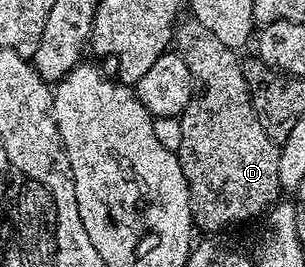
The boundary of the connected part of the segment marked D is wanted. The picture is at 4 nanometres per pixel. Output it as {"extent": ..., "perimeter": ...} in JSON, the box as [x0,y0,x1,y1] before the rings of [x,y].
{"extent":[172,17,280,233],"perimeter":[[[190,17],[188,21],[179,22],[177,24],[174,38],[172,40],[173,46],[176,48],[178,54],[184,57],[184,65],[188,65],[188,69],[192,73],[196,84],[197,93],[192,97],[192,101],[188,105],[188,109],[180,117],[182,124],[182,133],[177,140],[176,154],[178,157],[178,164],[186,178],[186,184],[190,190],[190,210],[194,212],[194,226],[195,228],[204,230],[206,233],[218,233],[214,231],[222,231],[225,227],[230,227],[233,223],[246,223],[249,219],[257,220],[259,217],[266,214],[275,203],[280,199],[280,188],[278,186],[278,170],[280,169],[280,157],[278,152],[280,150],[279,144],[273,143],[268,137],[268,133],[264,129],[264,125],[260,125],[256,109],[252,105],[252,97],[250,96],[250,86],[248,81],[244,81],[244,73],[242,72],[242,64],[240,62],[240,55],[235,48],[224,45],[224,41],[220,41],[220,37],[216,37],[216,33],[212,33],[209,29],[204,29],[204,25],[200,25],[198,20]]]}

